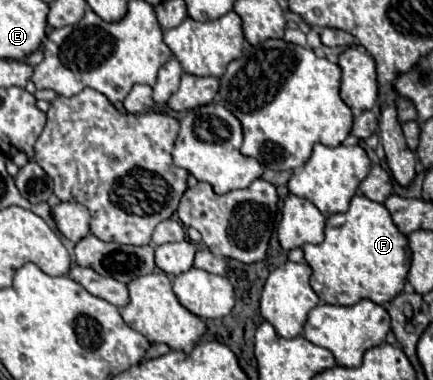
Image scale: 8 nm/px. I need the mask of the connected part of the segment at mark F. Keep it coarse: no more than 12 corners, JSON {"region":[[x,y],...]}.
{"region":[[362,194],[302,246],[326,304],[386,304],[410,270],[408,238]]}

